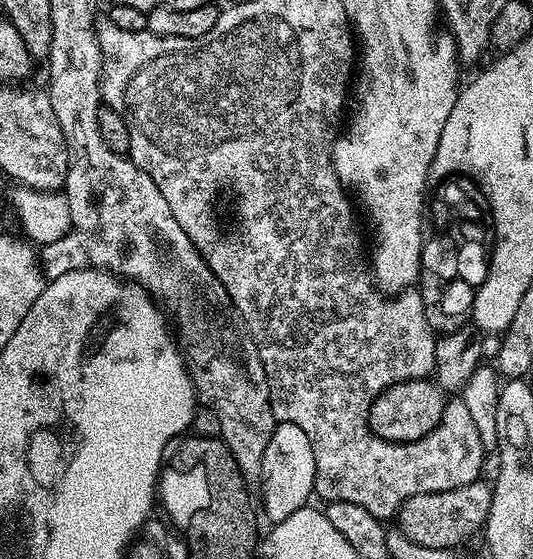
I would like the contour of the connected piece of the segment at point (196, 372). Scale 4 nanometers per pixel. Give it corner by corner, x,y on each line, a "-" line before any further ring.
58,16
52,27
50,52
46,59
46,93
50,108
54,108
54,116
58,116
58,124
68,141
68,176
62,193
70,204
72,230
80,234
82,240
86,240
88,260
93,267
107,270
121,279
145,287
170,315
197,399
218,416
220,438
228,445
228,451
234,456
244,481
249,484
259,483
262,476
262,456
266,456
266,444
270,444
270,436
277,423
270,408
268,377
260,359
260,349
256,347
243,318
233,306
226,288
216,279
216,274
208,267
190,236
186,236
178,220
174,220
170,204
166,204
162,192
158,192
158,184
154,184
154,180
150,180
150,176
146,176
142,168
135,166
131,158
110,152
110,148
106,146
106,140
102,138
98,126
98,112
102,109
100,76
104,73
104,57
98,36
90,34
88,40
66,38
64,22

